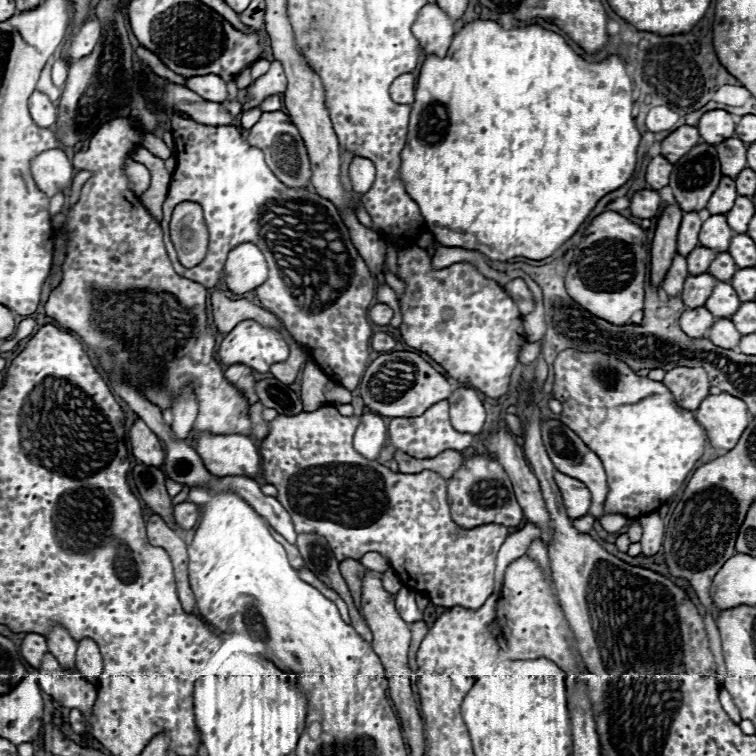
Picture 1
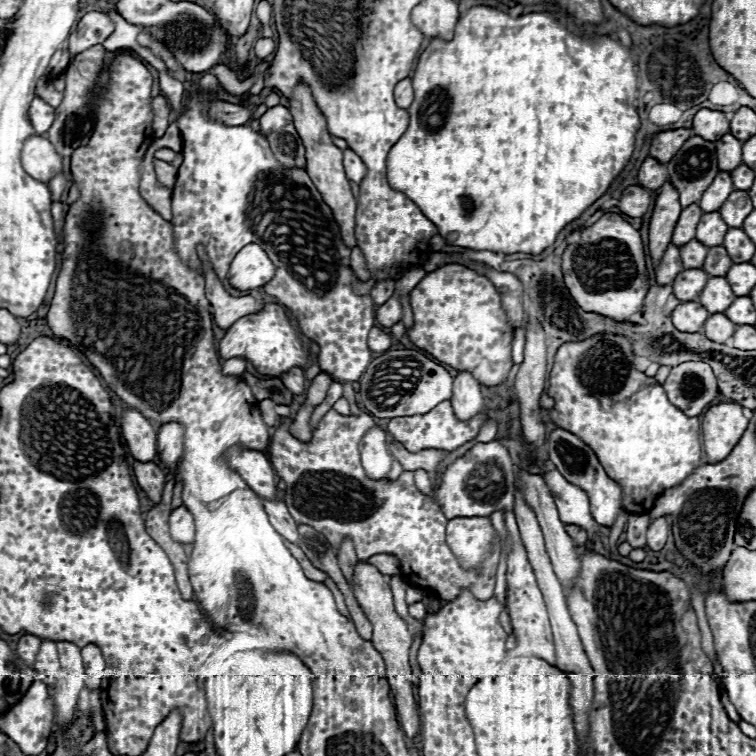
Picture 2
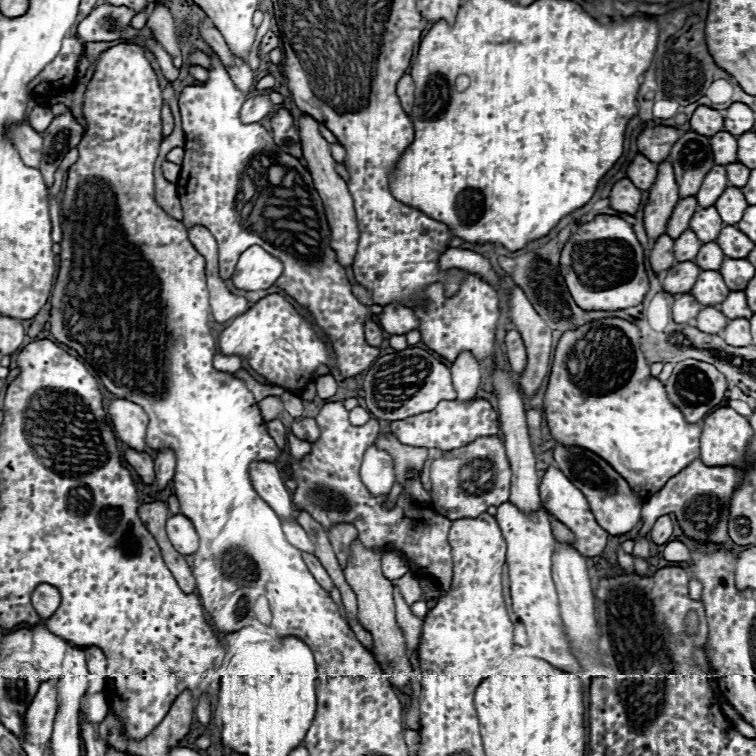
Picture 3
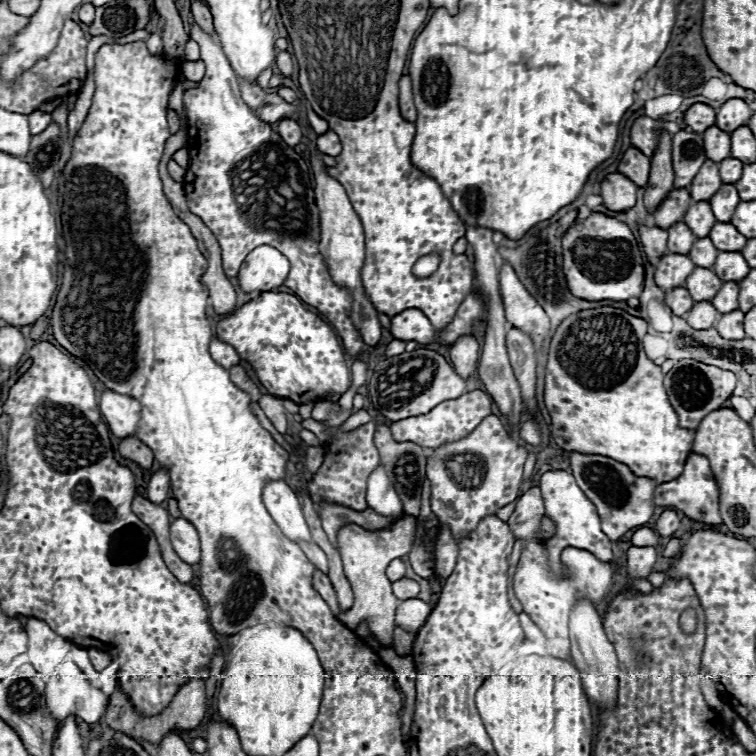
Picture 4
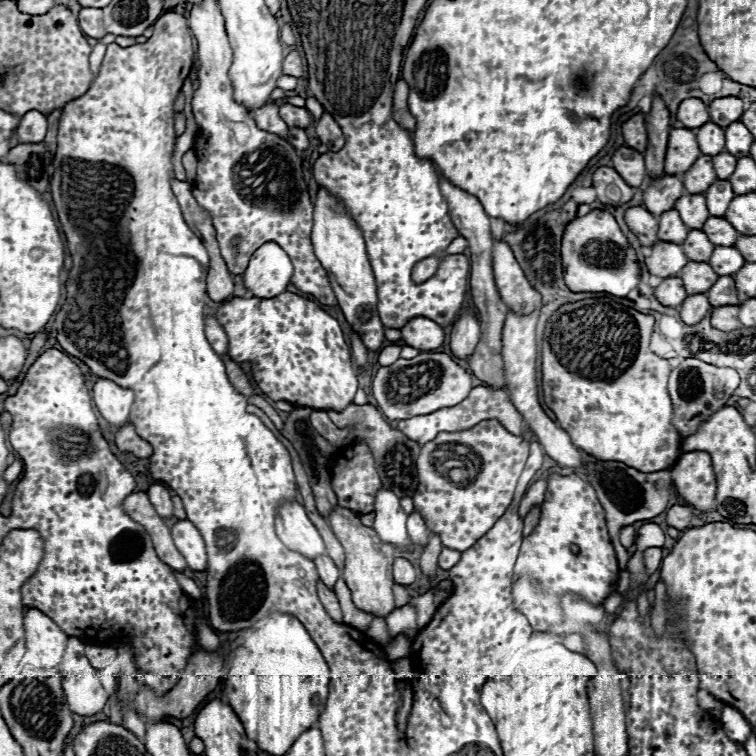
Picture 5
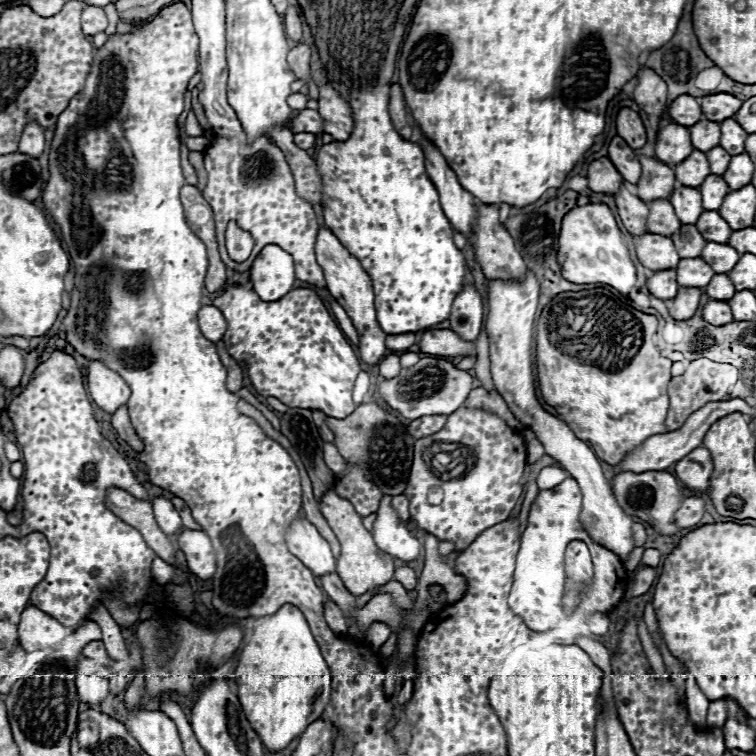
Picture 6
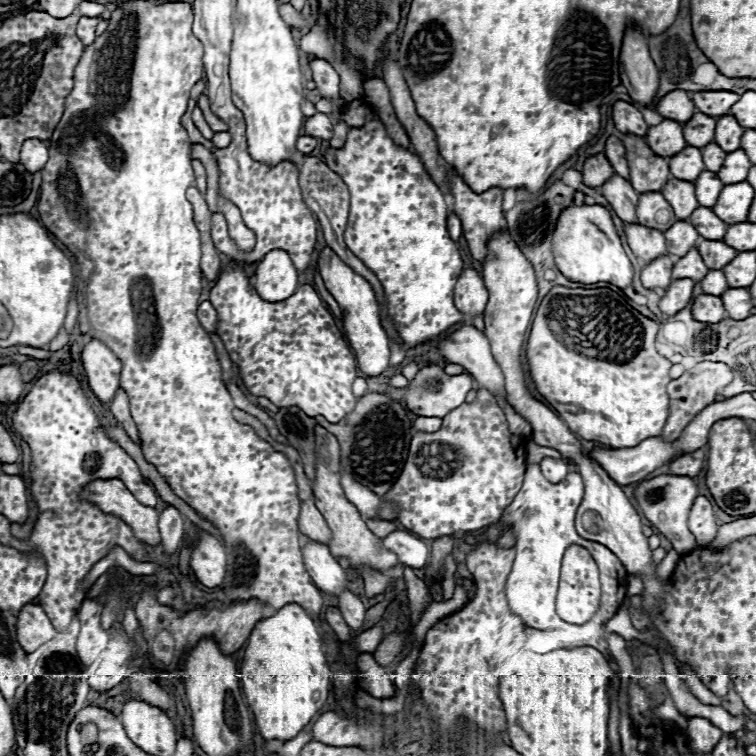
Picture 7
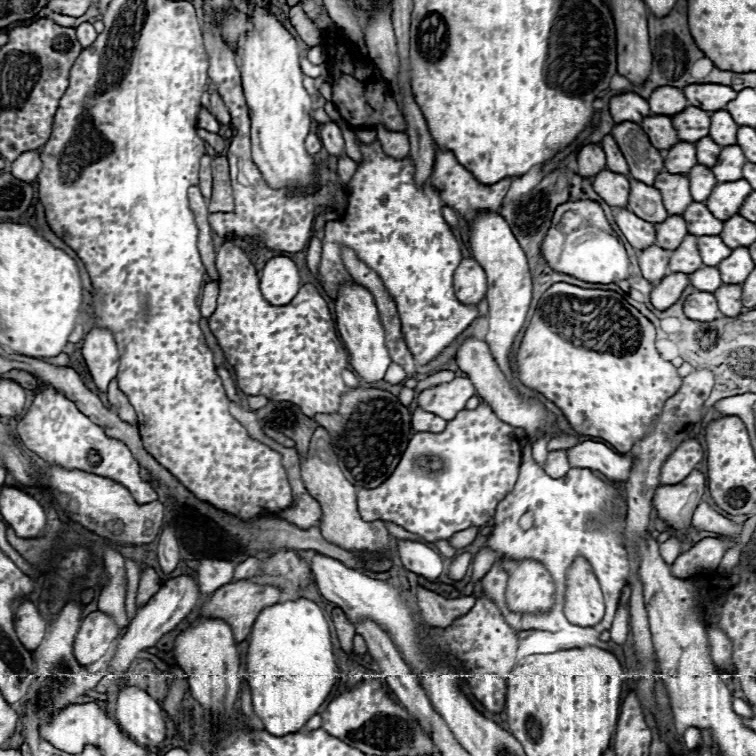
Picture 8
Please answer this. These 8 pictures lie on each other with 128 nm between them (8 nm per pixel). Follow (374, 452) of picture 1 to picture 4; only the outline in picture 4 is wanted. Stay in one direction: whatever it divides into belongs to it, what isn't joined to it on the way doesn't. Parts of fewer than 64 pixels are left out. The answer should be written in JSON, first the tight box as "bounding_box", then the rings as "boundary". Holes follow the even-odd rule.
{"bounding_box":[366,466,404,522],"boundary":[[[378,466],[370,478],[368,478],[368,492],[366,492],[366,500],[368,500],[368,506],[378,512],[380,516],[386,516],[390,518],[392,522],[400,520],[404,516],[404,510],[402,510],[402,504],[400,504],[400,498],[398,494],[394,492],[386,472],[382,466]]]}

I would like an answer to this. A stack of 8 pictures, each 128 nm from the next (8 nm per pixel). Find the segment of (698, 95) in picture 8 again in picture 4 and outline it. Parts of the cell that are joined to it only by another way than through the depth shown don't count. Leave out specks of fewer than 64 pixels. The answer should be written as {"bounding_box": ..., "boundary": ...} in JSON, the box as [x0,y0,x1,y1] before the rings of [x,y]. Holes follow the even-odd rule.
{"bounding_box":[716,98,754,132],"boundary":[[[730,98],[716,110],[716,126],[724,132],[734,132],[738,126],[744,126],[748,122],[752,112],[754,110],[744,100]]]}

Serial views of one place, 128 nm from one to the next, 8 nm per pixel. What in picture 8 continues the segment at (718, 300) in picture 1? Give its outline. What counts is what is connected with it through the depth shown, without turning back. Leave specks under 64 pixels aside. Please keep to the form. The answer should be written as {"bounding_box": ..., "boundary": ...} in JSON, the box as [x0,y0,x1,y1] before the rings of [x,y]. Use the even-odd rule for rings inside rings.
{"bounding_box":[668,234,702,274],"boundary":[[[688,234],[688,236],[682,240],[680,248],[672,250],[668,270],[670,270],[670,272],[692,274],[692,272],[696,272],[698,268],[702,268],[702,260],[700,260],[700,254],[698,254],[698,248],[696,248],[696,236]]]}

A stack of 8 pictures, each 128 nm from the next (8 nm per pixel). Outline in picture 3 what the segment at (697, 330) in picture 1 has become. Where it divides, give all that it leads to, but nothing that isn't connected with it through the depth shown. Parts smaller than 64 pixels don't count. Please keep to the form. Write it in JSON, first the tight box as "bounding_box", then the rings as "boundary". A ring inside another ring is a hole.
{"bounding_box":[672,294,704,324],"boundary":[[[678,294],[676,300],[674,300],[674,306],[672,306],[672,312],[674,312],[674,322],[678,324],[688,324],[692,322],[698,312],[702,310],[704,306],[700,302],[696,302],[690,294]]]}

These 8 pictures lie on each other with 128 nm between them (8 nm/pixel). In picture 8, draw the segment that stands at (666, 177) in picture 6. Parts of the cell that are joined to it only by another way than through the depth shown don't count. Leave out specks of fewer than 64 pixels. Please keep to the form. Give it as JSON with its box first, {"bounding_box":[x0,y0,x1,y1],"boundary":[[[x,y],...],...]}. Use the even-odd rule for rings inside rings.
{"bounding_box":[612,122,664,186],"boundary":[[[620,122],[612,128],[612,136],[628,160],[630,176],[652,186],[654,178],[664,168],[664,158],[660,156],[660,150],[650,144],[646,132],[638,124]]]}

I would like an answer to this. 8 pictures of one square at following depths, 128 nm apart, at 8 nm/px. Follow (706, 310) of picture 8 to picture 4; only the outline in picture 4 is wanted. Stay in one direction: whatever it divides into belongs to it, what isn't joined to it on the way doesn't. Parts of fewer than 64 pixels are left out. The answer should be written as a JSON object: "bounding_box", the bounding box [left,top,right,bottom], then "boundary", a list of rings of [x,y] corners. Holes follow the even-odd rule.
{"bounding_box":[716,310,746,340],"boundary":[[[732,310],[732,312],[720,316],[720,320],[716,322],[716,330],[720,332],[722,338],[728,338],[728,340],[744,338],[746,334],[744,334],[742,320],[744,320],[744,312],[740,312],[740,310]]]}

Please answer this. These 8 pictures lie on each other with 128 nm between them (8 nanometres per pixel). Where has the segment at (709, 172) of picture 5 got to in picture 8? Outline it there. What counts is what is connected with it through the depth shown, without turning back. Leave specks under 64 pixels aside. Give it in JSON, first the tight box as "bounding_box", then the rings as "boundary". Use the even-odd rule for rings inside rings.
{"bounding_box":[664,142,698,174],"boundary":[[[678,142],[676,146],[668,148],[664,152],[664,164],[666,164],[666,170],[672,174],[686,174],[692,166],[698,164],[694,144]]]}

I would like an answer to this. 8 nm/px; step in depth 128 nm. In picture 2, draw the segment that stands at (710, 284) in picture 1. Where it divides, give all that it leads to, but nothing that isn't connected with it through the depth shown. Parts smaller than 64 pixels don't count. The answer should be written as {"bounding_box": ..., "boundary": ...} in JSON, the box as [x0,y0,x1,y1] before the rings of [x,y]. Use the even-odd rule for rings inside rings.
{"bounding_box":[674,268,708,302],"boundary":[[[702,268],[682,270],[674,280],[674,296],[682,302],[692,302],[708,282],[708,274]]]}

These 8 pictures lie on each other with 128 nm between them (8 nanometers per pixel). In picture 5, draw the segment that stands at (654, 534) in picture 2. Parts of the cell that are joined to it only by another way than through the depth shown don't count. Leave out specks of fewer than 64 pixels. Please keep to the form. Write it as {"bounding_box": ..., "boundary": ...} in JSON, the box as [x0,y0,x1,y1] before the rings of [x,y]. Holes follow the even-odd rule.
{"bounding_box":[666,506,694,530],"boundary":[[[672,506],[666,512],[666,524],[676,528],[676,530],[684,530],[690,524],[692,516],[694,516],[694,508],[692,506]]]}

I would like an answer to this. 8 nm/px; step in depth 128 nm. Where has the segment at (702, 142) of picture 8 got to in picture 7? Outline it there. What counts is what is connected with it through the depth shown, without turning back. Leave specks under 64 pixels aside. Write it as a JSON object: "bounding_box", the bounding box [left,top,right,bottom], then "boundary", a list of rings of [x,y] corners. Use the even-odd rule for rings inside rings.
{"bounding_box":[702,142,726,172],"boundary":[[[710,142],[710,144],[706,144],[706,146],[702,148],[702,156],[704,156],[704,166],[706,166],[706,170],[718,172],[718,170],[722,168],[722,164],[724,164],[726,152],[724,152],[722,148],[716,148],[714,142]]]}

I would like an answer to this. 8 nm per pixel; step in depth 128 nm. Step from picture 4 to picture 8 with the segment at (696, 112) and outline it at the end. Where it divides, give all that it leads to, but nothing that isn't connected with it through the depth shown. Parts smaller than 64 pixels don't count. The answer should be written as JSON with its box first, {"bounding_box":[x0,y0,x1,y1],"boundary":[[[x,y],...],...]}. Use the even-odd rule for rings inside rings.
{"bounding_box":[648,86,688,116],"boundary":[[[660,86],[660,88],[656,88],[656,90],[650,94],[648,104],[650,104],[650,110],[652,110],[654,114],[672,116],[672,114],[682,112],[682,110],[688,106],[688,100],[684,98],[684,94],[682,94],[680,88]]]}

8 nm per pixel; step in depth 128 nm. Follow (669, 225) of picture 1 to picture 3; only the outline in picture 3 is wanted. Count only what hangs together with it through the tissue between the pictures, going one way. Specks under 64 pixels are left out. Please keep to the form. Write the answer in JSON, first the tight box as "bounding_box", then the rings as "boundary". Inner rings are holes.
{"bounding_box":[644,160,680,242],"boundary":[[[664,160],[658,164],[656,182],[650,188],[650,196],[644,206],[644,224],[646,224],[648,238],[652,242],[660,234],[666,234],[666,222],[678,200],[680,196],[678,196],[678,184],[674,180],[672,164],[670,160]]]}

